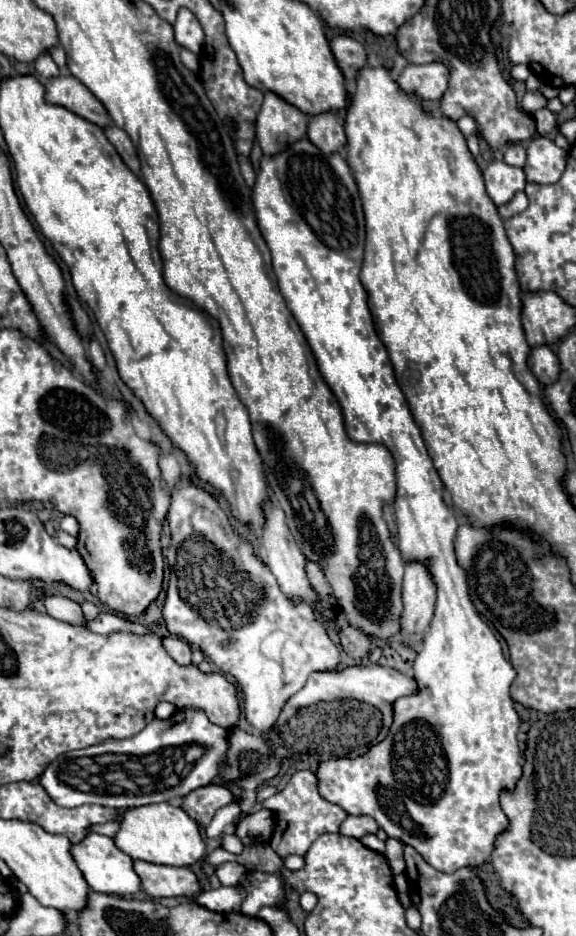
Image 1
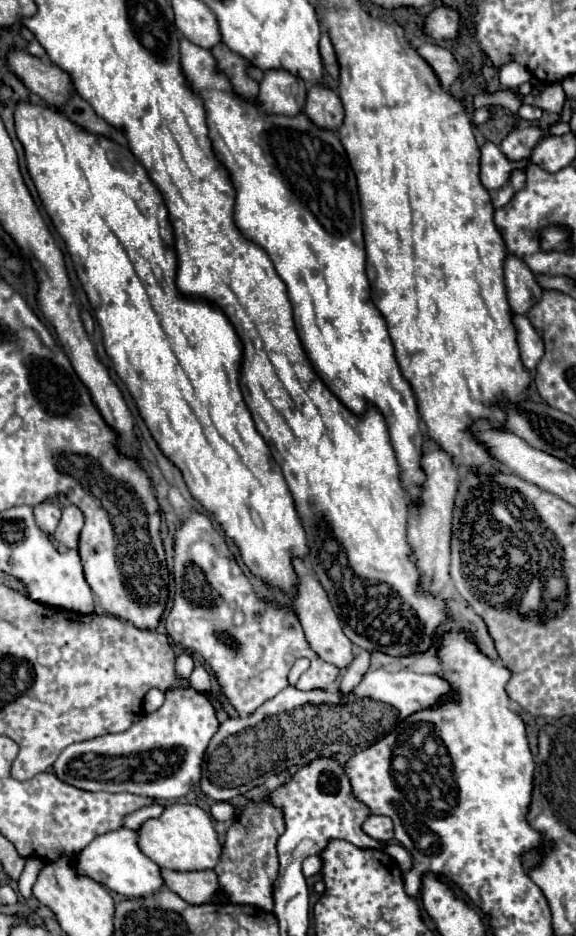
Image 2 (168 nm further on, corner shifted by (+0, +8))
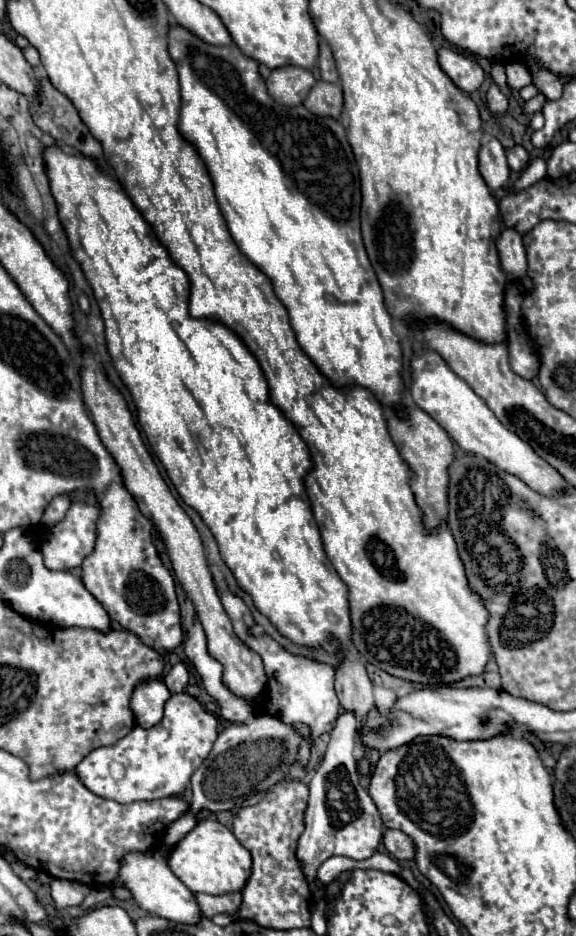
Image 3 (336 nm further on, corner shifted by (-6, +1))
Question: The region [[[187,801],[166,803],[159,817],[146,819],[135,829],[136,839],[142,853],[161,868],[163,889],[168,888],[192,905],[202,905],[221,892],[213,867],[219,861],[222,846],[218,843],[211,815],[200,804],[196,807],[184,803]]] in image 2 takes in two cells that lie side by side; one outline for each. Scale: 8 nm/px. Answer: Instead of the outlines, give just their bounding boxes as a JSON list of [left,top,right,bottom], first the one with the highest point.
[[135,800,222,872],[160,868,221,905]]

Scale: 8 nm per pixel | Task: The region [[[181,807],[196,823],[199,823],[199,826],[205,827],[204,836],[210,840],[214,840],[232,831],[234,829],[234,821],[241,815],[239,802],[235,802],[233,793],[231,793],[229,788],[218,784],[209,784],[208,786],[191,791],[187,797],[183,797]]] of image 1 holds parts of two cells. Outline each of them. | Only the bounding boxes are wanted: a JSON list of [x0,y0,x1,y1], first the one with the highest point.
[[181,784,235,827],[204,802,241,840]]

